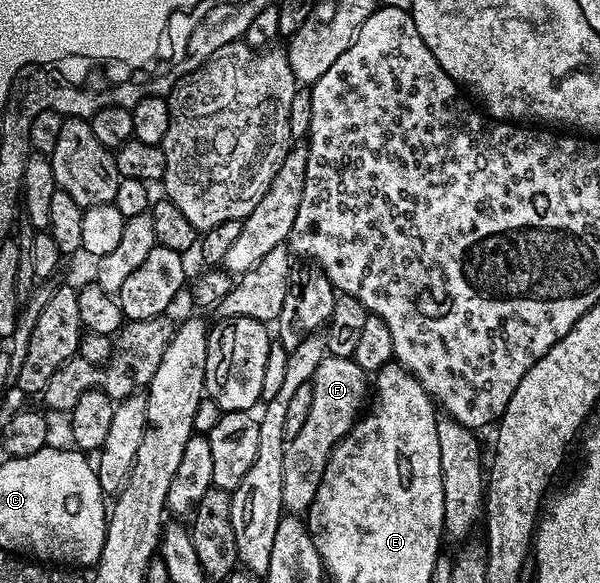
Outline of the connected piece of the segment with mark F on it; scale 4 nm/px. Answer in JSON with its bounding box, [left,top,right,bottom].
[283,355,371,515]

